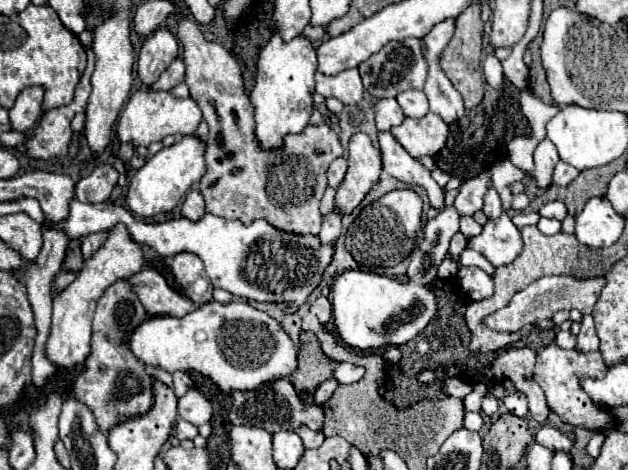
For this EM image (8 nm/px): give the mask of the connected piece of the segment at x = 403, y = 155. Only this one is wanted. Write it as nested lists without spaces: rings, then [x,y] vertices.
[[[378,132],[378,144],[382,152],[382,168],[402,182],[424,186],[430,198],[430,206],[436,212],[444,210],[444,190],[432,180],[430,170],[414,160],[390,132]]]

